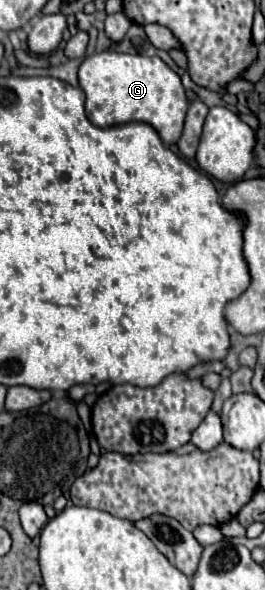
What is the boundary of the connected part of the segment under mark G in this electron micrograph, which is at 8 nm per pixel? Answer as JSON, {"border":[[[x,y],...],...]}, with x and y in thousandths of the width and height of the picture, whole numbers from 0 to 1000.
{"border":[[[381,86],[321,97],[298,110],[298,147],[321,158],[321,188],[351,212],[426,215],[494,205],[570,212],[623,246],[675,239],[713,171],[660,120],[600,97]]]}

